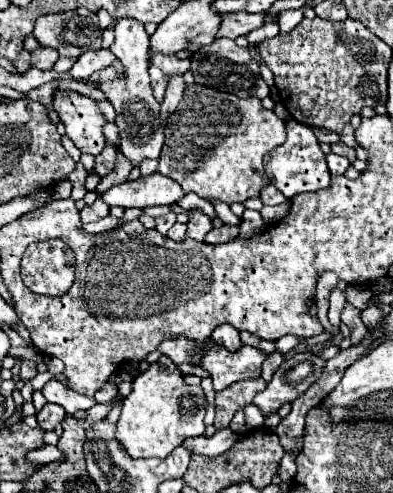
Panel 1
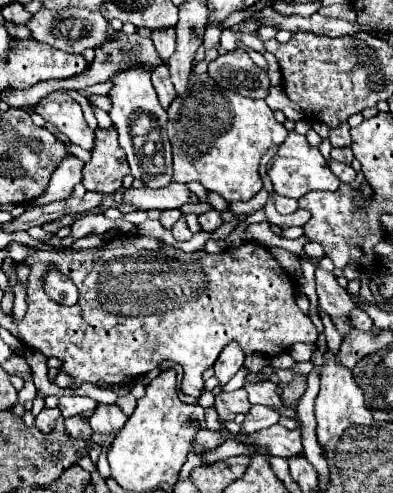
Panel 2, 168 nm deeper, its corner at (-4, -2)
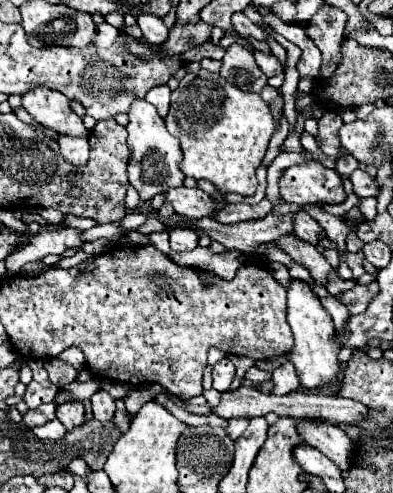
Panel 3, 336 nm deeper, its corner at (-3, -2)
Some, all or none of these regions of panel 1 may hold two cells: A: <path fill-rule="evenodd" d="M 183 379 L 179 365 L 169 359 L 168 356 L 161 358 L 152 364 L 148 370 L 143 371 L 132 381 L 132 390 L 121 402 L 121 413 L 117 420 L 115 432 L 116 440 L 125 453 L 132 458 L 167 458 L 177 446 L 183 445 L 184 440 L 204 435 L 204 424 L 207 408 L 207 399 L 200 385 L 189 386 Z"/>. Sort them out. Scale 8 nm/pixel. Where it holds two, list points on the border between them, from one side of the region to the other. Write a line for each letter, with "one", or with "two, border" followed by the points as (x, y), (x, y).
A: one

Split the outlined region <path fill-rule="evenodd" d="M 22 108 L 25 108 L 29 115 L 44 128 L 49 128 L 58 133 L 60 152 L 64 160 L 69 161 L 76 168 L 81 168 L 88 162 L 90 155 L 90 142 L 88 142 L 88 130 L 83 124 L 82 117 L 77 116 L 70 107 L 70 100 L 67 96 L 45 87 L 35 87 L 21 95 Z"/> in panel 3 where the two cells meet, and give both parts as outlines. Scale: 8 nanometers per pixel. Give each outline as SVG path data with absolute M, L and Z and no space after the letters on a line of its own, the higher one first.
M35 87L21 95L21 103L33 120L44 128L72 137L83 137L89 133L82 117L71 110L69 98L61 92Z
M58 134L60 152L64 160L69 161L76 168L81 168L88 162L90 155L90 142L88 135L83 137L72 137L66 134Z

